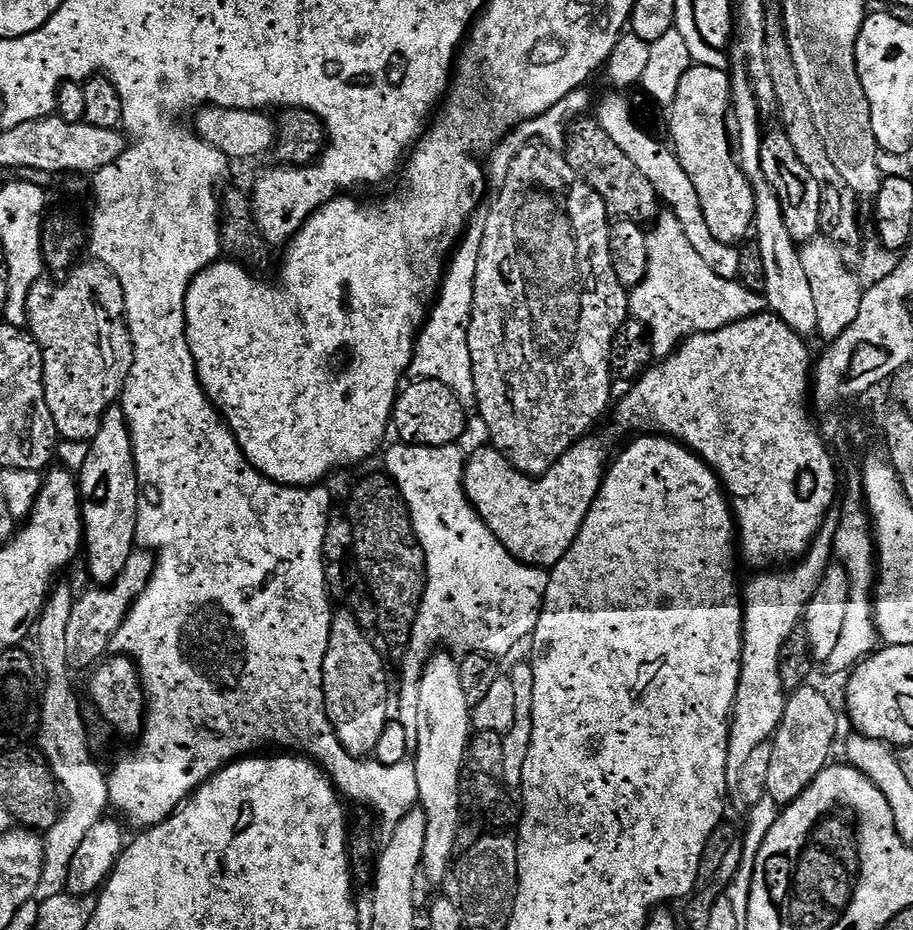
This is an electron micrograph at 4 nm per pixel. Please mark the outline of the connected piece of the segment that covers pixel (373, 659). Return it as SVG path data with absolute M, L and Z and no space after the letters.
M333 611L330 642L322 662L324 709L338 734L338 742L352 756L368 758L380 747L382 734L389 727L388 672L380 652L368 641L369 633L356 621L355 611Z

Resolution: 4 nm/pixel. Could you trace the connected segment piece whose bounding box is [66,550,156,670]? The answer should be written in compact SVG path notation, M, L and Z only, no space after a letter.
M134 550L130 554L130 562L126 562L126 570L118 574L118 578L107 586L96 586L85 596L77 599L74 610L70 610L70 622L66 629L66 662L69 669L91 669L97 662L105 659L110 648L112 635L122 626L128 617L128 610L146 590L150 578L156 569L156 557L148 550Z

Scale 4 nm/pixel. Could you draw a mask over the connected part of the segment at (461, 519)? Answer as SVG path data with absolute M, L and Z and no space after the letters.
M457 443L447 444L446 446L422 447L415 445L411 449L411 452L412 464L392 464L386 469L386 472L394 481L396 489L400 492L402 499L404 499L404 505L408 508L408 516L412 519L412 529L415 530L418 542L424 551L424 561L426 562L426 570L428 571L428 584L424 588L424 603L420 604L419 612L415 616L415 621L408 633L408 646L402 658L402 717L400 717L400 723L403 726L405 745L414 748L418 742L417 686L420 683L424 667L428 663L428 659L432 653L434 653L437 648L444 647L457 658L468 656L470 653L474 652L487 652L488 655L493 658L501 658L500 656L508 655L518 644L522 643L523 640L525 643L525 641L531 637L532 631L536 629L536 623L541 616L541 606L544 605L546 587L549 586L550 574L543 568L534 568L530 564L523 564L521 560L513 558L506 550L506 546L502 546L502 542L498 542L498 538L495 534L488 529L486 522L476 512L475 506L464 492L464 466L466 456Z

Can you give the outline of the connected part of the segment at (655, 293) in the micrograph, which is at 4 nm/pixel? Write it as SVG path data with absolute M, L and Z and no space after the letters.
M661 211L646 233L648 265L645 277L631 289L630 316L646 327L657 357L671 356L689 336L697 332L722 330L765 311L766 300L761 293L748 289L738 279L727 280L714 274L714 270L702 262L702 257L694 251L694 246L690 246L686 230L682 230L682 224L674 213Z

